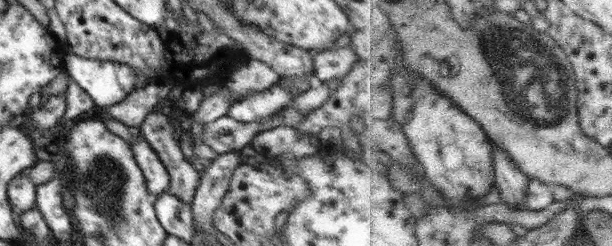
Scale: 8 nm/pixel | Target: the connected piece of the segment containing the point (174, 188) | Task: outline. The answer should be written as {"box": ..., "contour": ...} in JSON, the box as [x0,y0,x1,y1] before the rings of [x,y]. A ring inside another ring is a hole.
{"box":[138,101,201,207],"contour":[[[161,101],[153,110],[149,111],[143,123],[138,127],[138,130],[143,139],[145,139],[153,148],[153,151],[157,153],[161,163],[163,163],[165,169],[168,171],[170,177],[168,192],[180,200],[183,200],[185,205],[192,207],[195,190],[197,190],[201,177],[197,169],[185,159],[185,155],[183,155],[180,148],[180,143],[175,140],[175,127],[173,126],[173,119],[171,119],[171,117],[167,115],[167,111],[165,111],[166,104],[165,101]]]}

